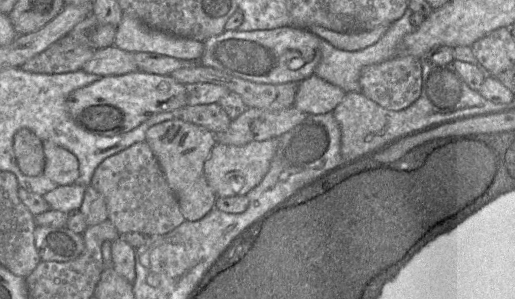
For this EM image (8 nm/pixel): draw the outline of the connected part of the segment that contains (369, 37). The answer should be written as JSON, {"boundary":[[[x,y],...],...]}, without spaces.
{"boundary":[[[381,25],[371,30],[346,33],[336,32],[321,26],[312,26],[308,30],[320,39],[330,43],[336,49],[359,51],[377,43],[388,29],[389,25]]]}

